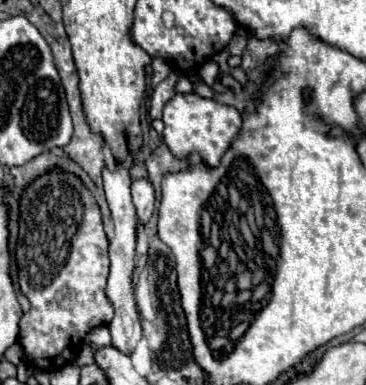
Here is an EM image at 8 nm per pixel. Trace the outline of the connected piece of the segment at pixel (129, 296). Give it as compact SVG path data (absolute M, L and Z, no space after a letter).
M117 164L117 168L111 170L103 170L103 186L105 186L105 194L107 194L107 204L115 222L115 236L109 244L109 260L111 260L111 272L109 272L109 280L107 280L107 288L105 294L115 310L115 316L109 324L111 330L111 346L117 348L123 354L131 354L137 346L137 342L141 340L141 324L139 324L139 310L137 310L137 302L135 302L135 290L131 284L131 276L135 270L135 228L137 228L137 216L135 216L135 206L131 202L131 180L129 180L129 170L123 164Z

